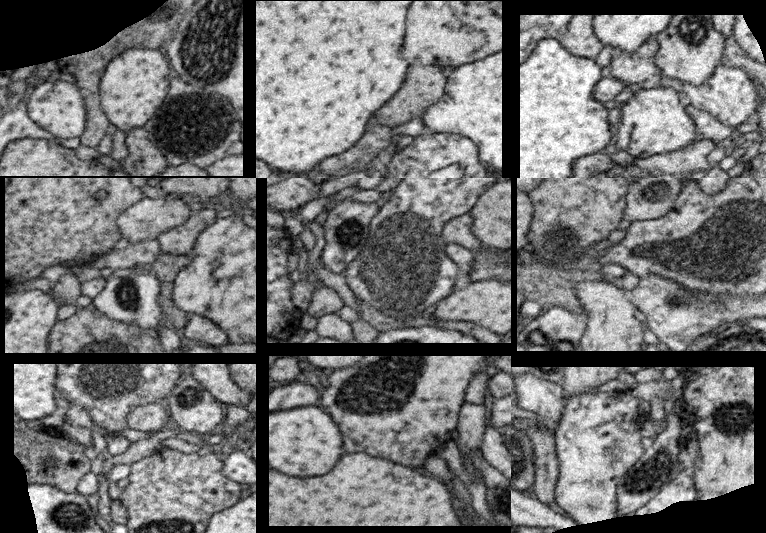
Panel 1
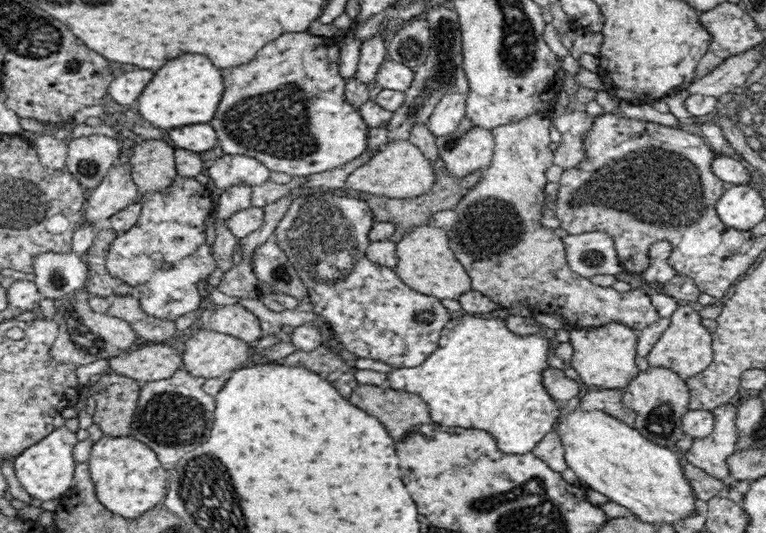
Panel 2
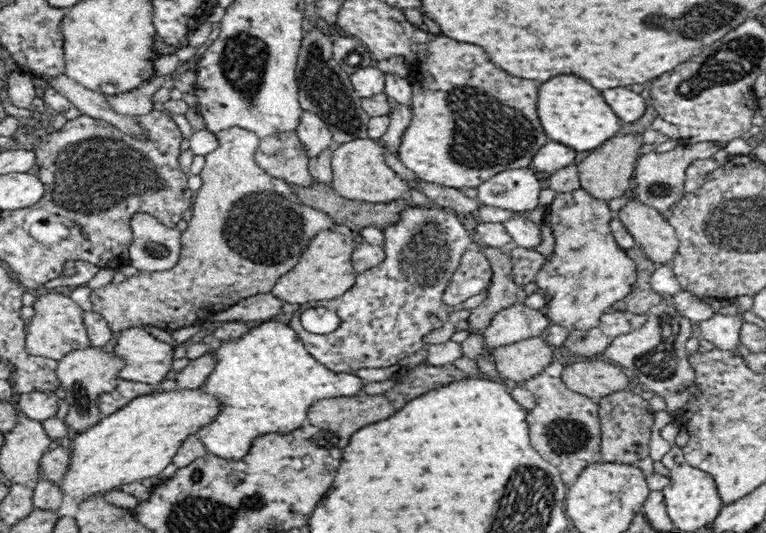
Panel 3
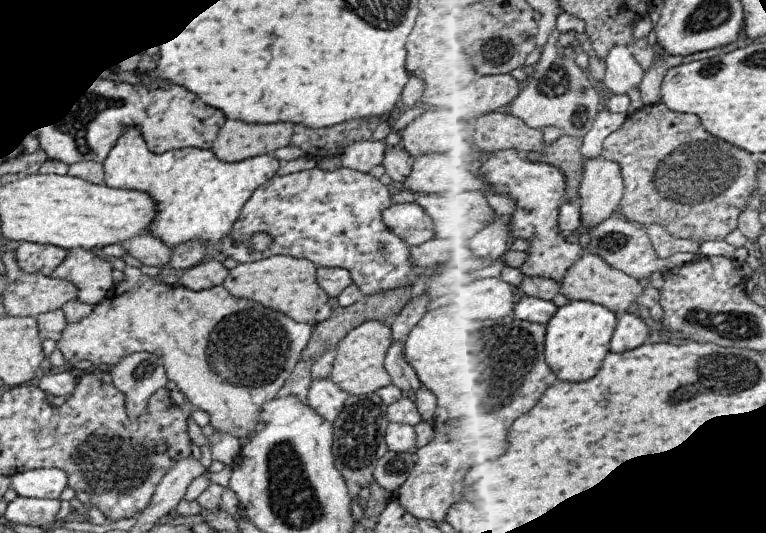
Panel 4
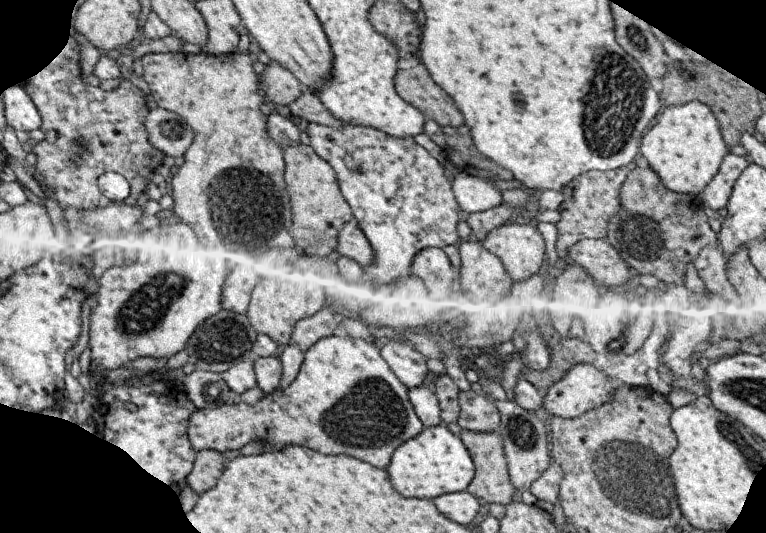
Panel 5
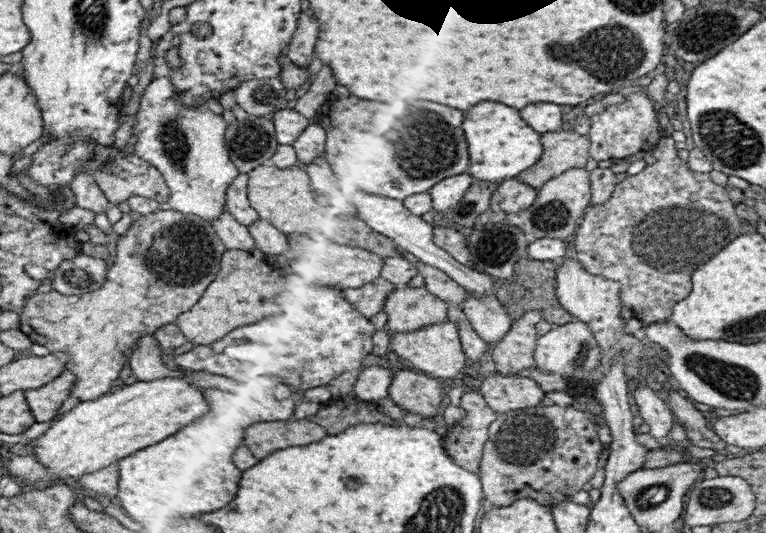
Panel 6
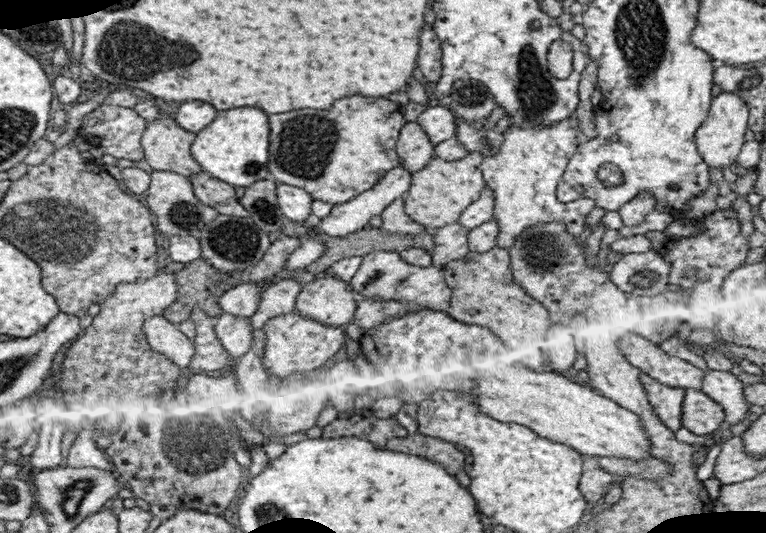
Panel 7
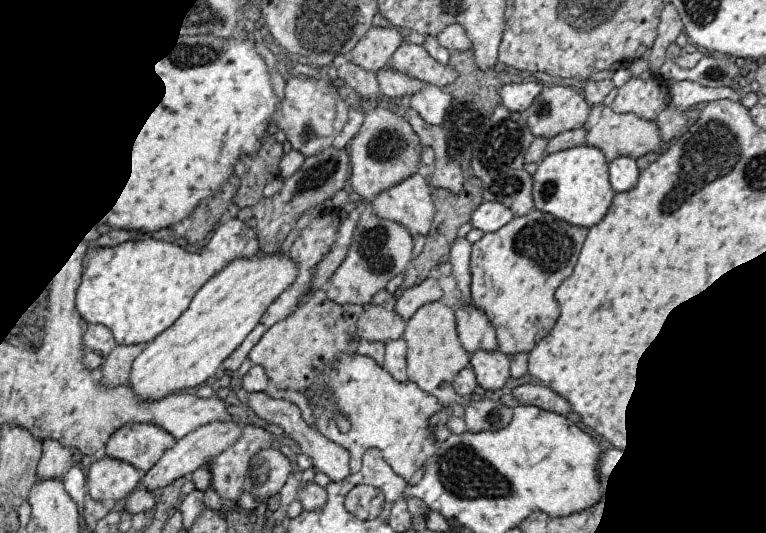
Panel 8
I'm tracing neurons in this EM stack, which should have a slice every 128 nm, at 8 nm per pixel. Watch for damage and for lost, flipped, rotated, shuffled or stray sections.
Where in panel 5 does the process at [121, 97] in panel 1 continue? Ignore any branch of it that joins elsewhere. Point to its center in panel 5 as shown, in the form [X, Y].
[686, 147]

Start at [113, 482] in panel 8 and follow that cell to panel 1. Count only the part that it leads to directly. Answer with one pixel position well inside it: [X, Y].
[631, 68]

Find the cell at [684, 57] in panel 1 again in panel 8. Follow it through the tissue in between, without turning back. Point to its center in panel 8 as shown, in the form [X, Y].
[200, 445]

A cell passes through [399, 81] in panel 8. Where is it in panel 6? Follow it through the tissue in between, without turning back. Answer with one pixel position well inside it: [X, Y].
[487, 316]

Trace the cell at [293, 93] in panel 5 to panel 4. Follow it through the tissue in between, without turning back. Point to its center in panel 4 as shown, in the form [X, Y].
[151, 251]

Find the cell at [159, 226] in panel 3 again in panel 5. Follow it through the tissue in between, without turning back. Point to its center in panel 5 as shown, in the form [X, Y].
[169, 133]

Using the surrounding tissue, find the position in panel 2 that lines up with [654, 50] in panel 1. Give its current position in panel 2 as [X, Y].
[624, 417]

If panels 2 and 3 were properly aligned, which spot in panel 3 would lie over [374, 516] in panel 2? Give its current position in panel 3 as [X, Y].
[357, 521]

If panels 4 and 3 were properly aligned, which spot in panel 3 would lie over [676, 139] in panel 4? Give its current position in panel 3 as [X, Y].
[748, 260]

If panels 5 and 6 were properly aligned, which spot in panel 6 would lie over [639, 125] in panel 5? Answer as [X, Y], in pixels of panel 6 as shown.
[467, 528]

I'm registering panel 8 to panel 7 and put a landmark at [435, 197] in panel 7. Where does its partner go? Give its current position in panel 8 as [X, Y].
[432, 341]

